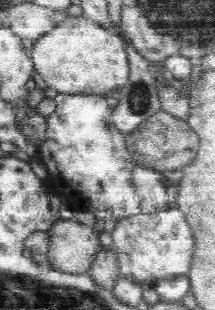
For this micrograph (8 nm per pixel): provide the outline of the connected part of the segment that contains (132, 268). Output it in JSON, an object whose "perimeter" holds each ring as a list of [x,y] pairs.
{"perimeter":[[[176,201],[161,210],[120,219],[112,230],[112,240],[120,274],[146,286],[175,276],[187,276],[194,259],[196,240],[193,227],[189,226],[187,215],[179,210]]]}

